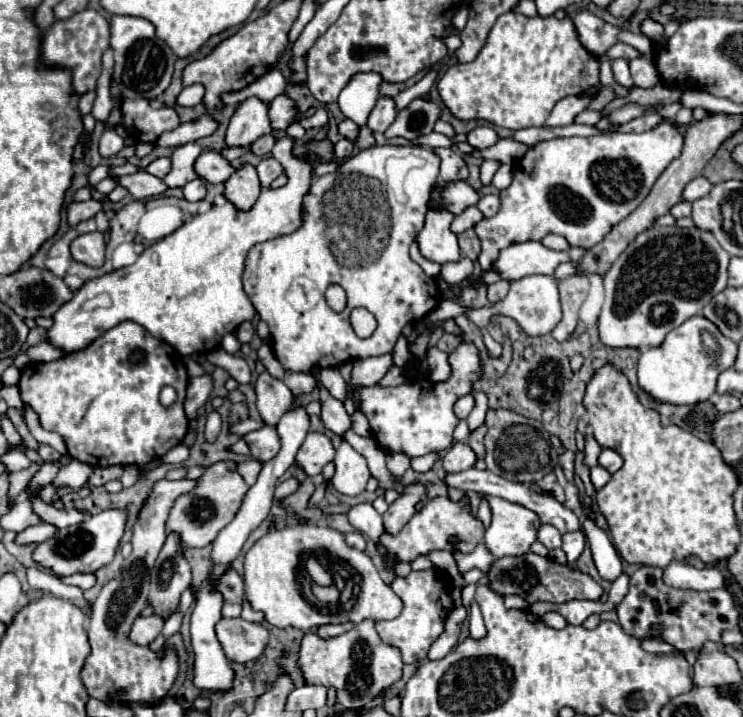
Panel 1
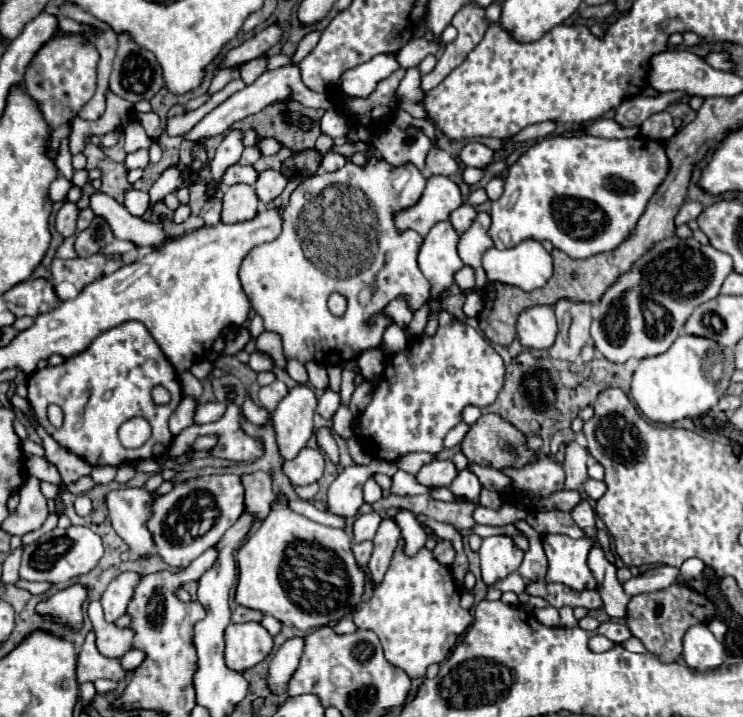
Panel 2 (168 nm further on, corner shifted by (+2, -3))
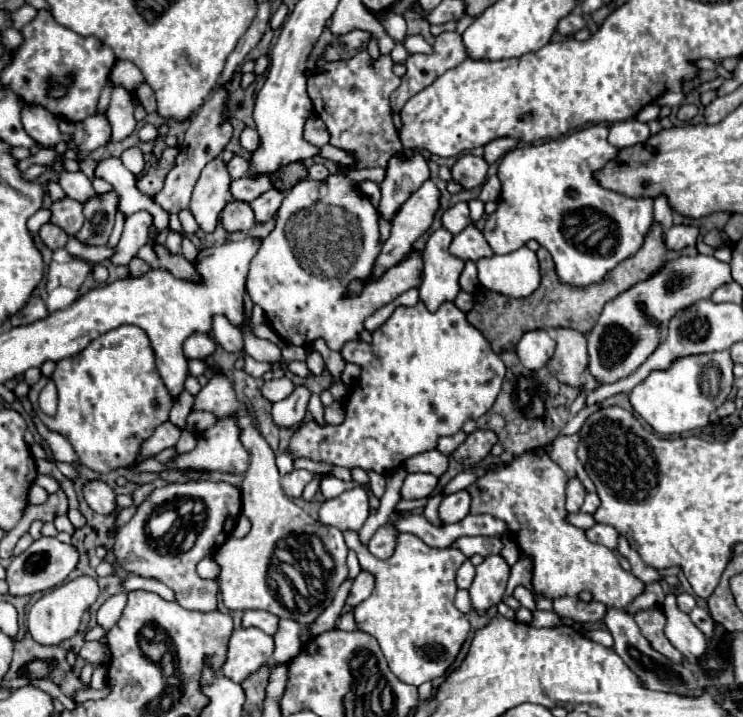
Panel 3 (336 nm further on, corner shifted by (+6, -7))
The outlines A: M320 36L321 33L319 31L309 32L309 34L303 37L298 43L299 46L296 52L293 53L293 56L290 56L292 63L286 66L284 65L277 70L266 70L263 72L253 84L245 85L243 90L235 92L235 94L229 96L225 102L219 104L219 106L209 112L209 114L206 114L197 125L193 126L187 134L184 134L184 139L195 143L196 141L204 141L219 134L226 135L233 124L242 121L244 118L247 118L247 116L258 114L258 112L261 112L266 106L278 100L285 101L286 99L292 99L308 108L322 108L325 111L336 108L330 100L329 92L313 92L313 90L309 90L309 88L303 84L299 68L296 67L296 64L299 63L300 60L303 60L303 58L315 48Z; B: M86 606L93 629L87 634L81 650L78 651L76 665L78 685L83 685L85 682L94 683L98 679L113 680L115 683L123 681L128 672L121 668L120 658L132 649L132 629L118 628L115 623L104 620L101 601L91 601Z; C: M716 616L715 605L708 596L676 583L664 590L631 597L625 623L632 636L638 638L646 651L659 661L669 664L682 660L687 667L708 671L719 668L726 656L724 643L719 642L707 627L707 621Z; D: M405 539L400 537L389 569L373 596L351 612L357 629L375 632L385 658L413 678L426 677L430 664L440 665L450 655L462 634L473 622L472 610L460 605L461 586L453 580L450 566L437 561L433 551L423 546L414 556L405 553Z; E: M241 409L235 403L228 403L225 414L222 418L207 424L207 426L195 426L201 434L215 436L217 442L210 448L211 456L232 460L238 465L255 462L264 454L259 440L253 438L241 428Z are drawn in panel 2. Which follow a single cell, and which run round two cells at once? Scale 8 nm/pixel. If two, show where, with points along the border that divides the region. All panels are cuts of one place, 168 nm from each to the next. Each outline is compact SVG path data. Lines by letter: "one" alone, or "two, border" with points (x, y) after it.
A: one
B: two, border (92, 630), (95, 636), (96, 649), (107, 657), (119, 659)
C: two, border (706, 622), (694, 624), (682, 635), (681, 659)
D: one
E: one

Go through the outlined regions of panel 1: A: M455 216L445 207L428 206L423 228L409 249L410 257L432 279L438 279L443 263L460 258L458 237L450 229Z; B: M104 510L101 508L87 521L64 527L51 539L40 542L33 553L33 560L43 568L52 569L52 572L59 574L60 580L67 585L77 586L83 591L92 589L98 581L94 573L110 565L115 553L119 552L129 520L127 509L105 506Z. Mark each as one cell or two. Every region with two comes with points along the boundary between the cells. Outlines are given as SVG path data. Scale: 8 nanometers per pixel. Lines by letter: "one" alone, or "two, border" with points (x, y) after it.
A: two, border (415, 240), (418, 251), (425, 258), (433, 260), (440, 265)
B: two, border (93, 574), (91, 572), (76, 572), (60, 577)

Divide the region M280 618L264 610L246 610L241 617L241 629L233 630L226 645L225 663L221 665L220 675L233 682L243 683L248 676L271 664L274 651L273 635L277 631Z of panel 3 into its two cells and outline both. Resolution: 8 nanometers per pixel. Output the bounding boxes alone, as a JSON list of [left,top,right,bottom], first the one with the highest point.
[[241,610,280,637],[220,628,274,683]]

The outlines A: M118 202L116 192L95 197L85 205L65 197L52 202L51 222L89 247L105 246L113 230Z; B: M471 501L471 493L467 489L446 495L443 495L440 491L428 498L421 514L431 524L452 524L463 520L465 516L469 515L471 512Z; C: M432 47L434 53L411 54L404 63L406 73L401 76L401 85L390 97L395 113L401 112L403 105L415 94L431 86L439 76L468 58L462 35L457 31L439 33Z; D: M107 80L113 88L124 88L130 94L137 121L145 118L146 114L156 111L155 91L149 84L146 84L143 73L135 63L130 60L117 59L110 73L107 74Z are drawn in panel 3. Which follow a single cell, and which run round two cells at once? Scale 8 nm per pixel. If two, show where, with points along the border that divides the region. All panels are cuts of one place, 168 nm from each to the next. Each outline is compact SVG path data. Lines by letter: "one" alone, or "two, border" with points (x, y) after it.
A: two, border (83, 205), (84, 220), (74, 236)
B: two, border (444, 495), (437, 509), (438, 518), (442, 522)
C: one
D: two, border (145, 83), (136, 90), (135, 94), (147, 113)

